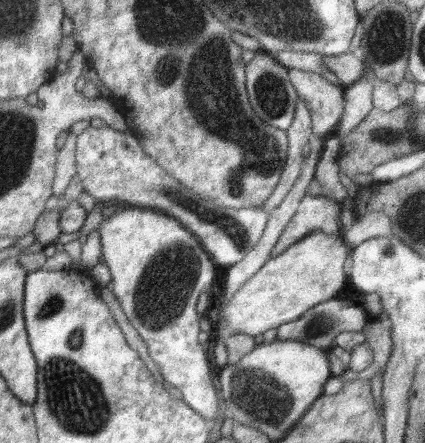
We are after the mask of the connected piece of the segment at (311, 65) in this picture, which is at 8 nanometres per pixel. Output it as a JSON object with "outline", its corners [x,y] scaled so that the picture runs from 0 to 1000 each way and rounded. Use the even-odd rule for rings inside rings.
{"outline":[[[685,108],[680,113],[656,115],[645,129],[659,147],[666,147],[675,156],[687,153],[708,160],[739,160],[739,165],[753,167],[781,192],[802,194],[802,185],[793,176],[793,169],[762,151],[760,126],[755,122],[718,120],[701,111]]]}

